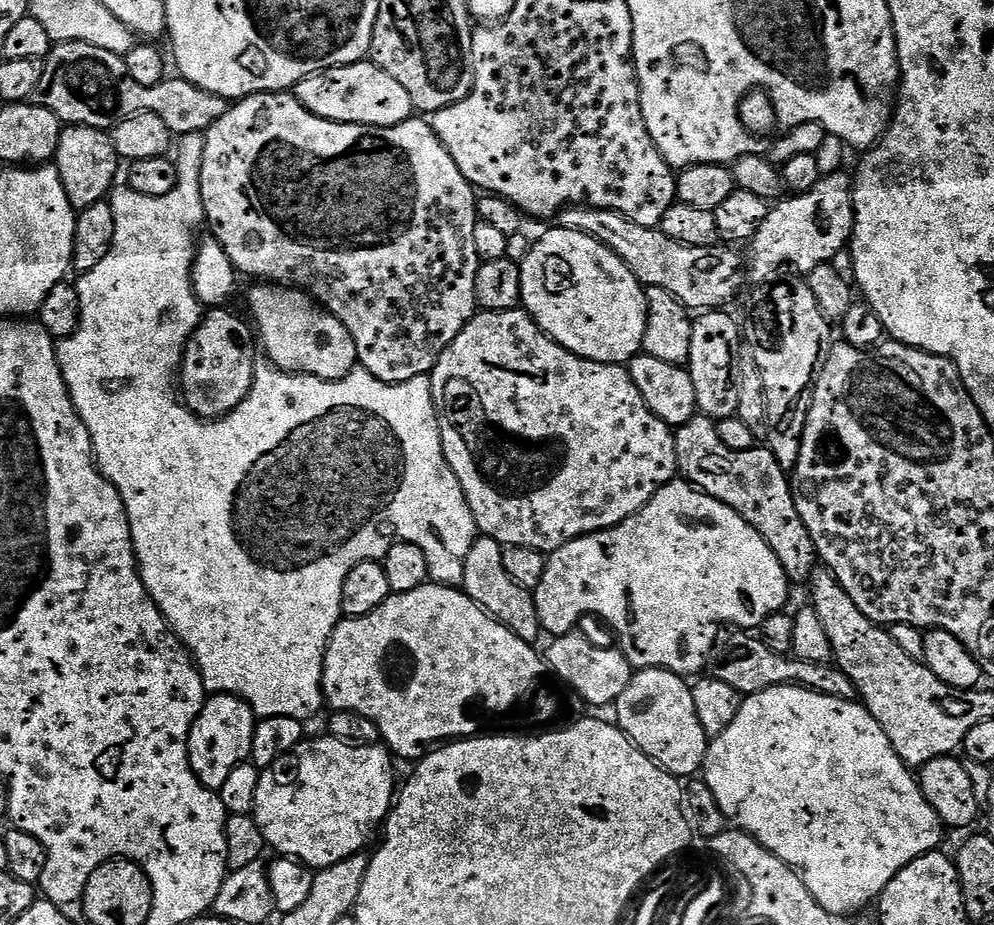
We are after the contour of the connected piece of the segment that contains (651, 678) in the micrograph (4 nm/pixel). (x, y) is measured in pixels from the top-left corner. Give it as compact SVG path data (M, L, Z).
M665 668L637 671L626 690L622 690L616 699L614 711L620 731L672 776L692 778L703 769L710 738L702 730L702 722L698 722L692 689L685 677Z

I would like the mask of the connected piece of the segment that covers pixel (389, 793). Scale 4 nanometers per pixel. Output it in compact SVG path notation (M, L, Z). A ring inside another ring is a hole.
M323 734L317 740L305 738L300 741L298 746L294 746L294 750L290 750L286 754L282 754L282 758L278 758L268 768L263 769L260 774L260 781L258 782L258 794L256 795L256 806L254 815L258 826L264 835L265 845L269 849L272 848L284 858L291 858L294 860L301 860L313 870L321 868L329 868L338 862L342 862L346 858L363 853L364 847L368 844L368 839L372 836L372 831L379 829L381 824L387 819L389 812L392 810L394 797L398 792L398 780L396 784L396 768L394 757L387 747L380 744L349 744L347 740L335 740L331 734Z

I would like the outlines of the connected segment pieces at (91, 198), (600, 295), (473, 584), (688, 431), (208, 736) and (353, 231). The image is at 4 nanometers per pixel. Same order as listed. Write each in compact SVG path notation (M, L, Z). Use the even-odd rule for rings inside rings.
M73 124L61 131L54 166L62 178L66 198L70 198L70 206L77 210L101 203L117 183L116 175L122 172L122 161L114 150L111 135L105 129L81 124Z
M553 226L539 241L533 243L526 258L519 264L522 290L520 298L523 311L531 316L549 338L570 350L583 360L603 364L627 365L629 360L641 355L648 321L648 298L645 285L629 270L626 262L618 258L602 242L578 230Z
M483 534L477 535L476 541L470 546L470 554L466 554L462 591L493 620L506 626L506 630L510 630L518 638L522 638L522 642L535 645L536 639L542 636L535 595L518 586L514 578L510 578L506 565L502 563L503 553L504 548L497 540Z
M703 414L675 429L675 434L679 475L692 487L730 506L747 524L754 526L754 530L762 534L766 546L774 550L789 581L793 585L803 580L805 583L818 568L816 547L810 538L810 530L806 530L798 514L789 473L776 461L772 451L766 446L757 446L745 452L730 450L722 443L722 438L718 438L714 421Z
M212 694L205 699L188 735L188 761L202 786L219 790L234 771L234 766L245 763L251 757L257 723L258 717L251 704L240 696Z
M287 91L259 92L256 96L246 96L242 100L235 101L228 107L226 114L222 114L222 118L218 118L218 122L214 122L214 126L210 126L208 131L203 133L203 138L204 153L202 154L202 170L199 174L200 201L204 203L204 218L207 227L212 227L211 235L226 250L226 254L233 266L236 267L237 273L244 275L245 272L248 276L257 276L260 279L257 281L260 282L271 282L276 286L287 286L307 292L324 311L334 314L334 318L338 318L338 322L342 322L342 326L346 326L346 330L352 335L356 343L356 359L359 367L363 371L369 372L374 378L378 378L387 384L401 384L419 376L428 376L433 366L438 362L438 358L450 346L450 342L454 342L454 338L458 338L458 334L478 311L476 275L482 263L478 250L474 250L474 226L478 219L476 214L477 189L473 188L470 181L464 177L462 170L458 170L454 158L450 158L450 150L446 150L446 146L442 146L442 142L438 138L438 134L432 129L431 123L424 118L413 118L406 122L398 122L398 126L362 126L361 124L330 122L326 118L318 118L314 114L310 114L310 110L306 110L296 101L295 95L289 94Z

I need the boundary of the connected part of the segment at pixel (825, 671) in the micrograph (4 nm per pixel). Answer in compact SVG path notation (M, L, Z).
M744 630L733 631L733 636L717 639L716 647L710 657L710 674L722 682L734 686L744 696L753 696L767 688L777 688L783 684L795 684L809 688L812 692L821 692L827 696L837 696L843 700L856 700L856 687L850 678L838 667L831 663L815 664L802 662L791 654L784 655L770 650L755 635Z

